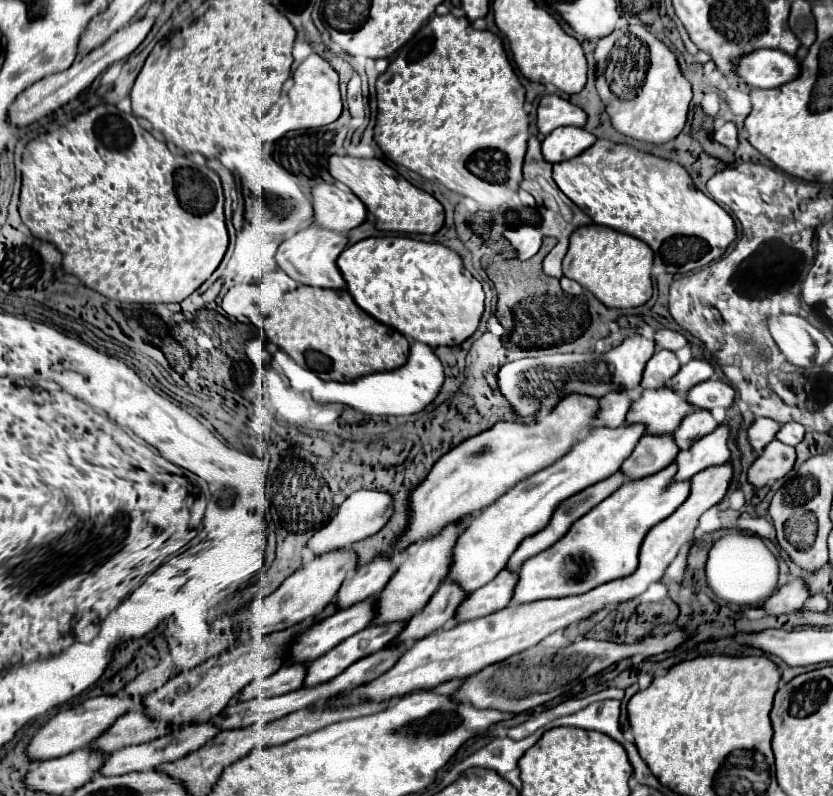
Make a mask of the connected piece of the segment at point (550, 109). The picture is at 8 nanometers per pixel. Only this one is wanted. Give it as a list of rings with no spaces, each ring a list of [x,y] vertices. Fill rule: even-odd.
[[[545,95],[539,103],[539,109],[537,109],[537,127],[539,127],[539,133],[541,135],[549,135],[551,131],[555,131],[557,127],[563,127],[563,125],[577,125],[577,127],[585,127],[587,123],[587,113],[557,97],[557,95]]]

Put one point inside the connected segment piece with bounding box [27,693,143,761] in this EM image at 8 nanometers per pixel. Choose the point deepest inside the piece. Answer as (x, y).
(78, 727)

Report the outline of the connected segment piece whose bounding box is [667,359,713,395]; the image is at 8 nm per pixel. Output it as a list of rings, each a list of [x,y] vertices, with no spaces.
[[[691,359],[687,365],[679,369],[679,373],[667,383],[669,389],[677,391],[679,395],[687,393],[691,387],[695,387],[701,381],[707,381],[713,375],[713,365],[705,359]]]

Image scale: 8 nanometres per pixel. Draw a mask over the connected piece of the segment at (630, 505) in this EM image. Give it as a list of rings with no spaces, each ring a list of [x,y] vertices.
[[[673,463],[661,473],[639,481],[625,481],[615,493],[583,515],[559,543],[527,559],[519,569],[519,583],[513,603],[533,603],[539,599],[581,595],[607,581],[627,577],[637,569],[639,547],[647,531],[669,517],[689,495],[689,481],[671,483]]]

